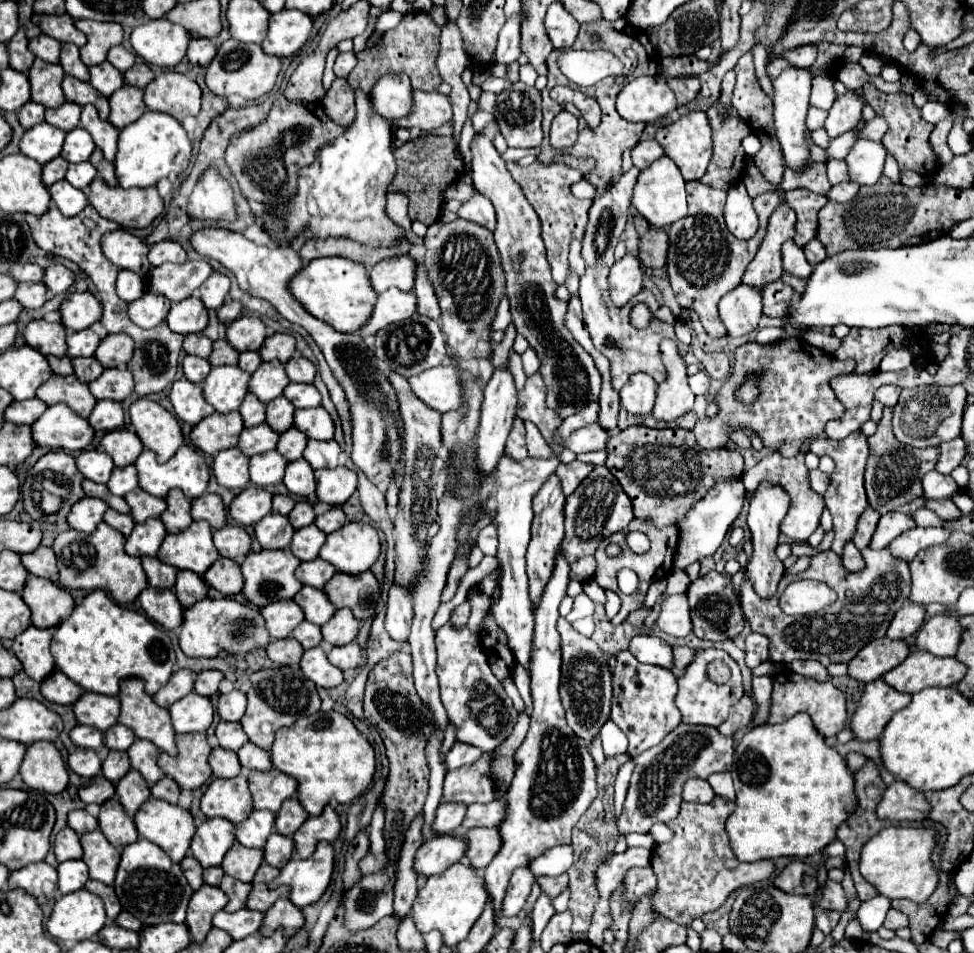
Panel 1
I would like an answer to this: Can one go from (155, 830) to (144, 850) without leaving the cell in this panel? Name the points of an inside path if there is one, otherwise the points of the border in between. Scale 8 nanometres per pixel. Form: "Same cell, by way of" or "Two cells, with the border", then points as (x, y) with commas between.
Two cells, with the border (139, 838), (148, 839), (148, 841), (155, 843), (166, 852), (166, 855), (175, 864), (179, 864)

